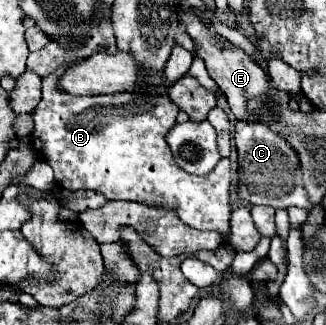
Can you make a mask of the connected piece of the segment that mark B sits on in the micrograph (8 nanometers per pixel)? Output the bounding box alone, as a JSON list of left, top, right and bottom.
[31,58,231,239]

